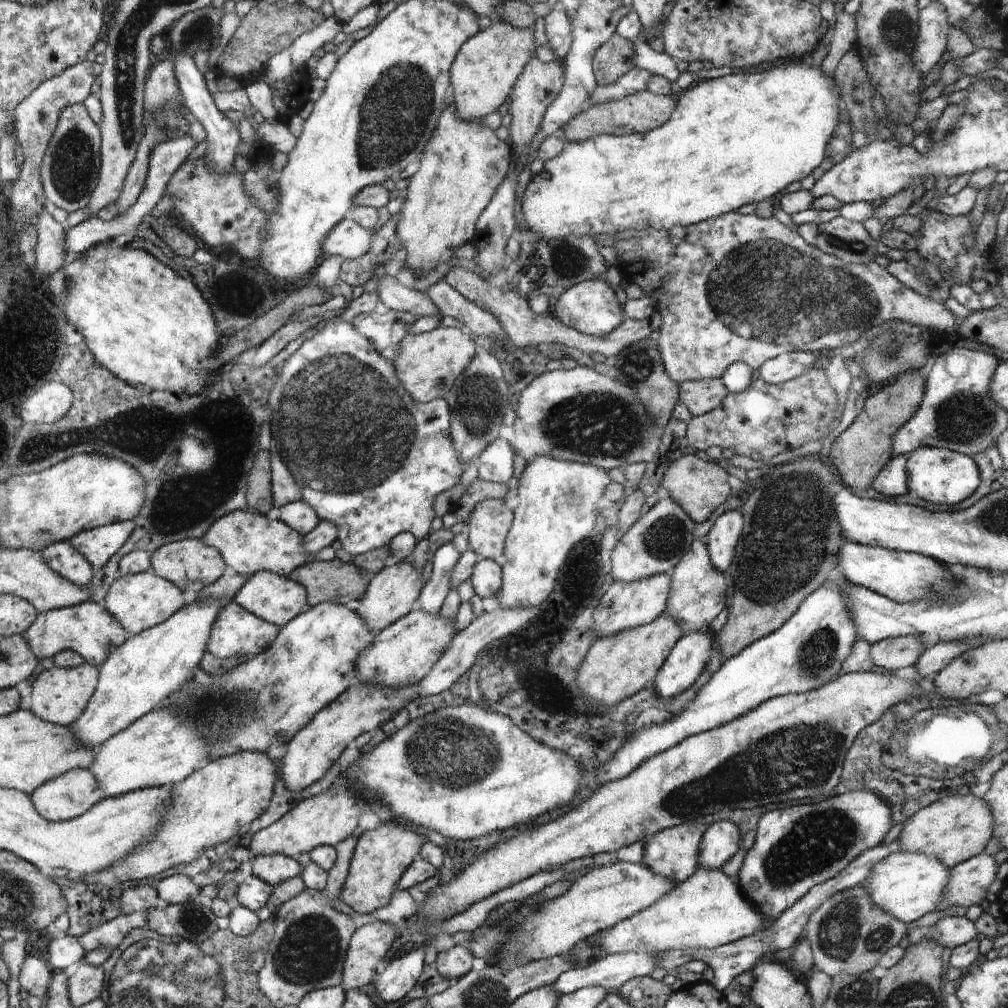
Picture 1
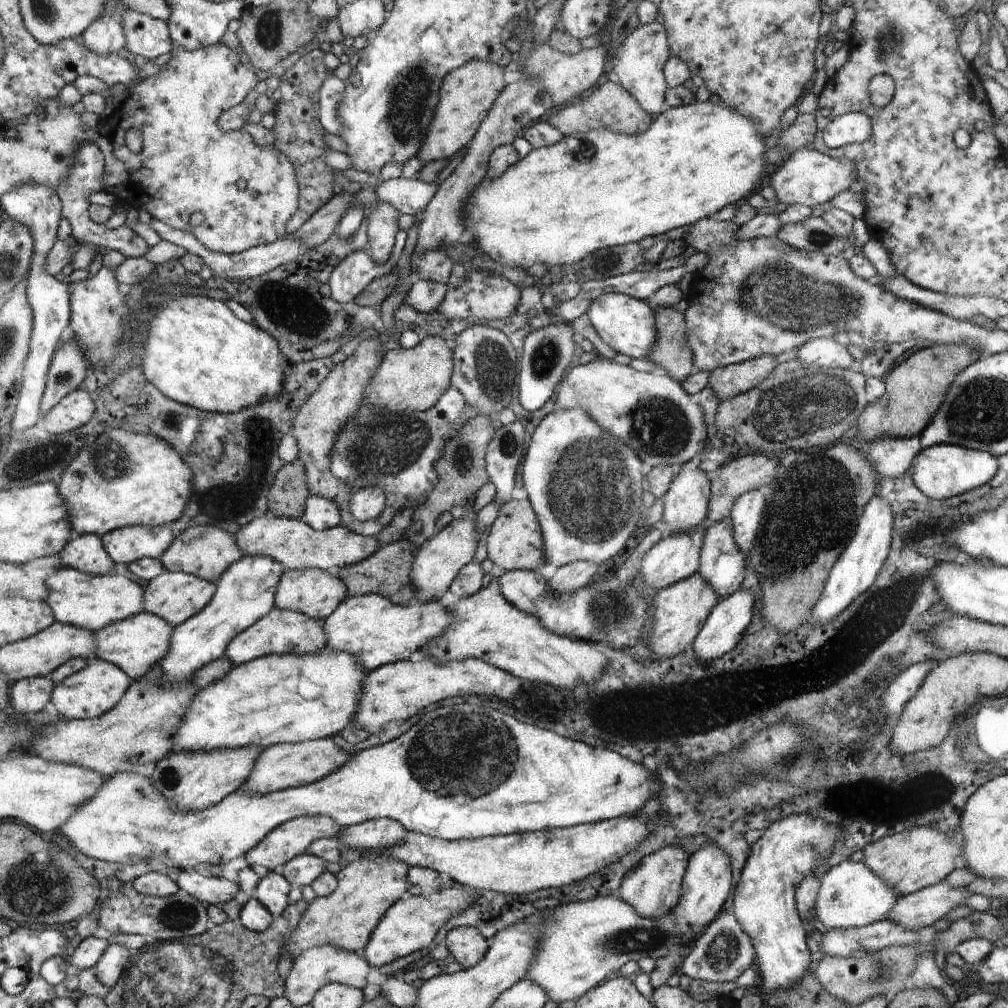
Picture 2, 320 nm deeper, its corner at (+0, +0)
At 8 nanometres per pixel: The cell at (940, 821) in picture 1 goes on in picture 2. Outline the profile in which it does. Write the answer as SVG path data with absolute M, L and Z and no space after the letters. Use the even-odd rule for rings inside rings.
M927 825L883 836L870 846L864 847L862 861L892 889L898 890L898 894L902 897L942 882L956 868L956 860L962 851L959 836L952 837L951 834L944 833L935 826Z

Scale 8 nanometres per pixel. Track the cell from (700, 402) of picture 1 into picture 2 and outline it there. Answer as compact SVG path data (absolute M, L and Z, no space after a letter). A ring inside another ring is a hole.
M766 355L743 363L715 368L709 374L709 384L716 396L725 401L758 386L776 365L776 357Z

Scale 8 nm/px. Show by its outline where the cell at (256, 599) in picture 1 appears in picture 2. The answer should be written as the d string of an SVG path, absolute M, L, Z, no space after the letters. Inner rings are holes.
M287 569L279 582L278 594L275 596L275 606L278 609L288 609L301 612L316 620L329 617L348 598L347 585L339 576L317 569Z

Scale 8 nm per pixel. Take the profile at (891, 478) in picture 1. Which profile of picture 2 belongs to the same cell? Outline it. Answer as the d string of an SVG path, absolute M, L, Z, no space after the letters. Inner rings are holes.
M884 435L870 441L870 458L874 468L891 479L909 473L916 455L921 451L919 437Z

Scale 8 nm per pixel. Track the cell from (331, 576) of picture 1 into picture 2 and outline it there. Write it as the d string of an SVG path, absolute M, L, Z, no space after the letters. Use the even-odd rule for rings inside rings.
M401 538L389 544L380 546L374 555L351 566L344 566L340 569L338 575L347 585L347 592L353 597L360 595L379 594L388 597L391 601L399 605L414 603L419 601L417 586L411 579L412 565L415 562L415 556L418 555L420 548Z

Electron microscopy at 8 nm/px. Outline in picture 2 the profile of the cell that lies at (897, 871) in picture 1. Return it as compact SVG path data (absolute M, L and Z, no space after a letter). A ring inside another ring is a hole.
M844 861L834 865L822 878L815 908L812 910L813 921L817 933L831 929L849 929L866 927L869 924L888 918L888 914L896 907L898 890L892 889L872 868L860 862Z

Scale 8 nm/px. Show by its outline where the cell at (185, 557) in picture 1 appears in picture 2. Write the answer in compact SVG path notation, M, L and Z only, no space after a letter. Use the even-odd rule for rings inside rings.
M200 525L188 527L182 534L175 537L174 542L160 560L168 571L184 571L216 583L222 578L227 568L238 563L245 554L235 540L235 536L226 529Z

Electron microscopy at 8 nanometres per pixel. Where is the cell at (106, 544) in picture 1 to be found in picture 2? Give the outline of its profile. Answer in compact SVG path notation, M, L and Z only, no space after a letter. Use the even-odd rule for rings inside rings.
M169 525L124 527L103 537L118 566L131 565L144 557L160 559L175 540Z

